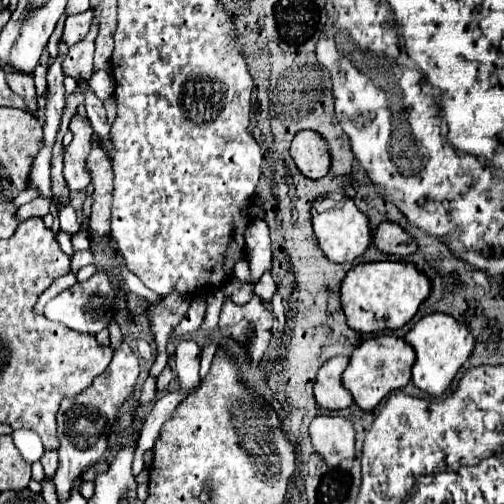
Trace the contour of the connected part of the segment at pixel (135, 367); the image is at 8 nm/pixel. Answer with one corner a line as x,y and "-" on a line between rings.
122,343
114,351
114,359
106,367
106,373
98,375
94,379
94,383
88,389
84,389
80,395
76,395
74,399
62,401
60,411
58,411
60,467
54,477
58,501
66,501
66,497
70,497
72,483
76,479
80,479
82,471
88,465
96,463
102,457
102,453
106,451
106,439
108,439
110,427
116,421
116,409
120,409
132,397
132,387
136,383
138,371
140,371
140,365
138,365
136,355
130,351
130,347
126,343

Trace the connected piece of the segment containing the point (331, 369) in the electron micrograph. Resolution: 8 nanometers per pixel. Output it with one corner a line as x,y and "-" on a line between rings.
336,355
320,367
314,385
314,395
320,407
328,411
338,411
338,409
348,409
354,403
354,397
342,385
342,373
346,367
348,367
346,355

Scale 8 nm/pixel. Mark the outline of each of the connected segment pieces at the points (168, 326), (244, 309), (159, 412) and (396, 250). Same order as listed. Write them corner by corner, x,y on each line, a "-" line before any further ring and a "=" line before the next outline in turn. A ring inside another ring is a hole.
172,293
164,299
162,305
156,305
150,309
150,321
152,321
152,329
156,335
156,343
158,343
158,359
152,365
150,375
158,377
162,373
162,369
168,363
168,355
166,355
166,341
168,341
168,333
172,331
172,323
180,323
186,309
190,305
190,297
182,297
178,293
=
258,295
246,305
234,305
230,299
224,301
220,313
220,333
242,341
252,353
252,367
258,367
264,351
272,339
274,315
264,307
=
176,391
176,393
164,393
162,397
158,397
146,417
146,423
144,423
144,429
142,429
142,435
138,439
138,449
134,453
134,460
132,464
132,472
134,475
138,475
143,470
144,465
144,453
150,451
158,439
158,433
160,433
160,425
164,425
162,421
166,421
170,415
172,415
172,409
186,397
190,392
=
384,221
378,225
374,245
384,253
400,255
400,257
412,255
418,247
416,239
412,239
398,223
392,223
392,221

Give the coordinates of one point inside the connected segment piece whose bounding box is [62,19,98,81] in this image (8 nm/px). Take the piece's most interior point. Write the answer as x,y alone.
78,64

